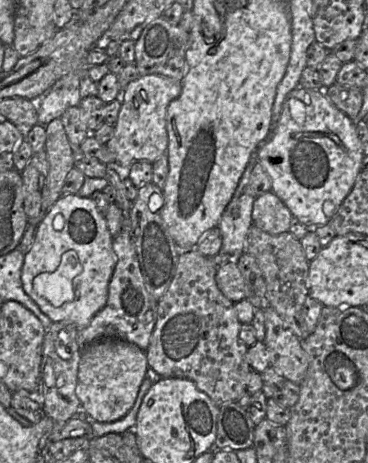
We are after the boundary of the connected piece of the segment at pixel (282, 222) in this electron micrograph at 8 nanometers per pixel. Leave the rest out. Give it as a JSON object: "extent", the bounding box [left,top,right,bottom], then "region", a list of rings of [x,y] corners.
{"extent":[253,191,292,235],"region":[[[273,191],[258,196],[253,204],[253,225],[271,234],[278,235],[290,230],[292,213]]]}

